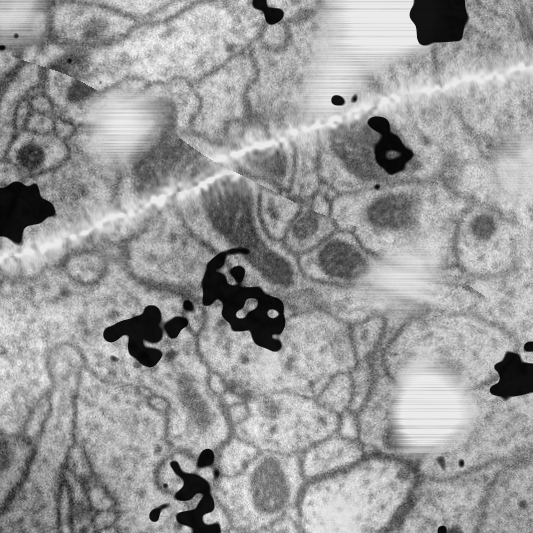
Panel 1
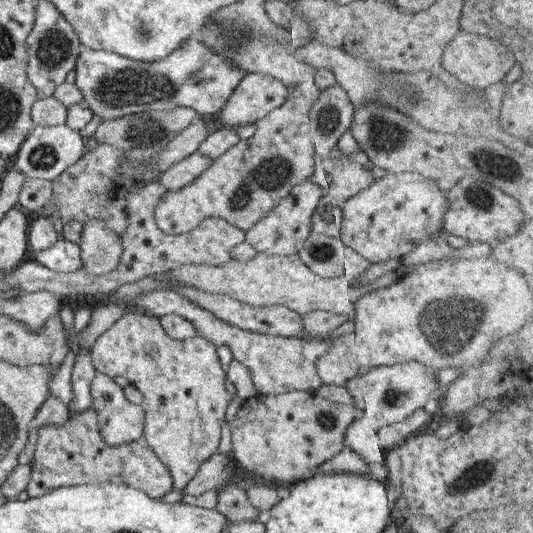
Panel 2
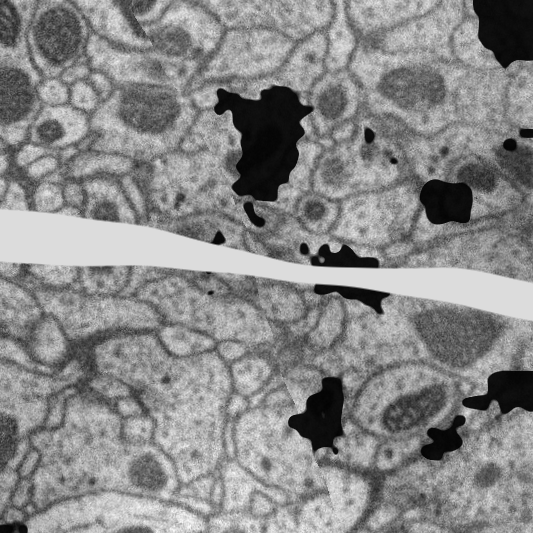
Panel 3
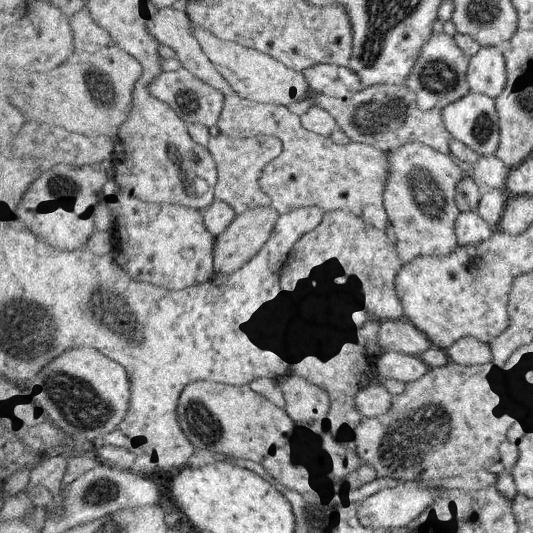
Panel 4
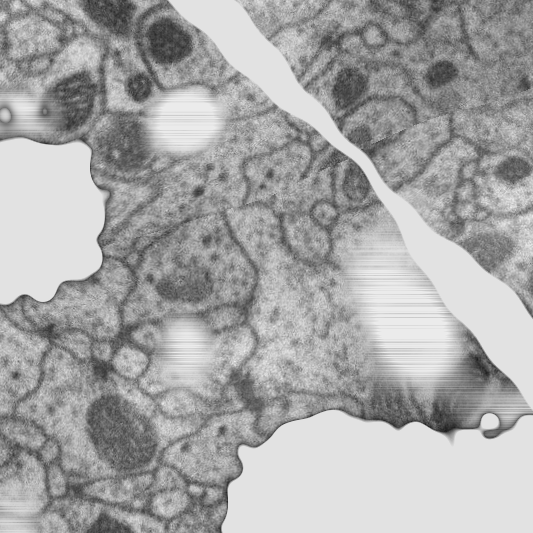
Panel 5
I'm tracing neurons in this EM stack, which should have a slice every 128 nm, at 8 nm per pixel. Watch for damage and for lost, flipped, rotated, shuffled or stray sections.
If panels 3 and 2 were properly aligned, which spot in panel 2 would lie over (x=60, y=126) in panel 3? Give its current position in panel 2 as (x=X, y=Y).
(x=55, y=145)

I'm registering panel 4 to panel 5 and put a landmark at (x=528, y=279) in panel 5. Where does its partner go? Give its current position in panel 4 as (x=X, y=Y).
(x=38, y=325)

